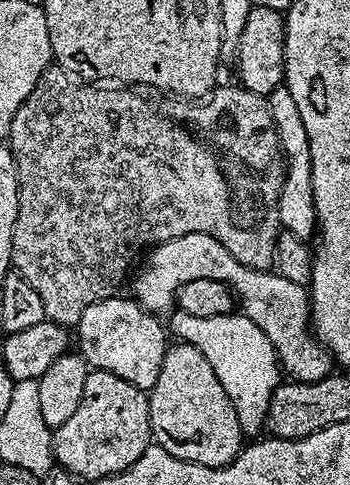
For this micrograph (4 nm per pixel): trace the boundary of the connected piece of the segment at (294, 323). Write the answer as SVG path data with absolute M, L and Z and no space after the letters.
M205 234L177 236L168 242L162 242L142 262L143 267L135 278L133 297L143 309L156 316L163 316L163 313L166 315L176 305L179 290L189 284L189 280L226 282L238 305L239 302L243 305L240 306L242 314L253 320L253 324L257 324L257 328L261 328L265 336L269 336L269 344L273 344L282 373L288 379L316 382L332 373L333 356L315 337L311 328L308 287L293 284L293 280L285 280L285 276L277 272L254 270L241 264L231 255L231 247L223 247L213 236Z

